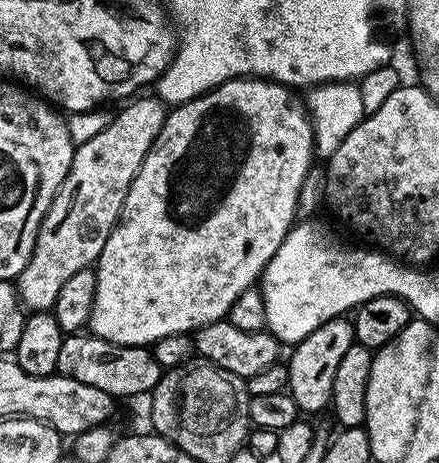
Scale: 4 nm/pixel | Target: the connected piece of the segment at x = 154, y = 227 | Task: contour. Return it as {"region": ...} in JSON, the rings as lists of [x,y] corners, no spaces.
{"region":[[[240,77],[222,83],[204,95],[198,95],[193,101],[178,104],[168,114],[161,133],[153,141],[137,177],[131,183],[119,221],[109,233],[105,249],[101,249],[99,254],[95,271],[95,296],[89,320],[90,334],[119,347],[147,347],[170,335],[194,333],[213,321],[226,319],[233,301],[237,301],[241,293],[252,290],[260,282],[273,253],[277,253],[281,241],[285,241],[287,232],[296,222],[298,194],[301,193],[302,182],[305,181],[307,172],[313,166],[315,131],[311,128],[311,117],[307,113],[304,100],[300,96],[298,99],[295,95],[298,94],[292,88],[266,77]]]}

